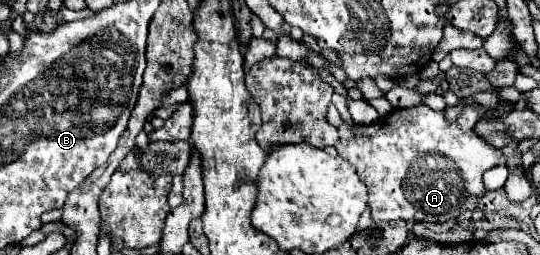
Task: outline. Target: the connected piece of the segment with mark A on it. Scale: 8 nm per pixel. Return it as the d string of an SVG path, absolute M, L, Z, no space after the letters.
M338 92L332 96L332 104L344 120L344 126L338 128L340 142L336 144L336 152L356 168L360 180L366 184L370 194L368 206L376 222L398 218L446 222L476 208L478 200L486 192L482 174L492 166L506 162L506 158L498 148L490 146L480 134L476 134L474 126L484 116L498 118L514 108L506 100L496 108L484 108L474 104L470 98L460 98L458 102L464 110L454 122L446 120L444 112L430 110L428 106L416 106L398 108L374 124L358 126L348 114L346 96Z

